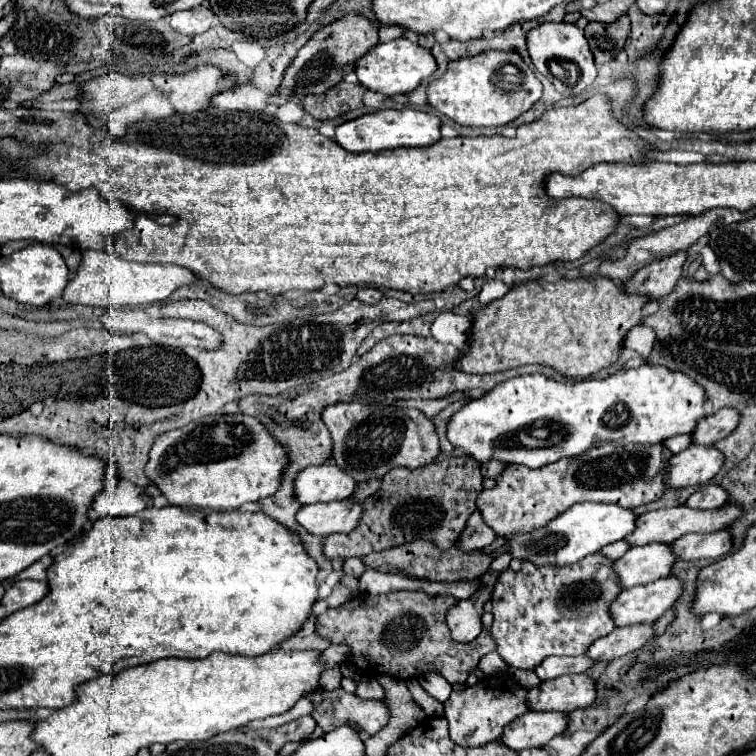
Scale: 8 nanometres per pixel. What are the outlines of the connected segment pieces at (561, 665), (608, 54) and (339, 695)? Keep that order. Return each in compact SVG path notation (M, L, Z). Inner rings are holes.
M587 655L581 657L549 657L545 659L541 665L535 667L535 673L541 681L559 677L559 675L569 675L569 673L585 673L587 669L591 669L597 661L595 659L587 659Z
M619 17L613 25L601 25L601 23L589 23L585 29L585 39L589 41L589 47L593 51L595 63L603 65L615 59L621 49L625 49L625 43L631 33L631 21L629 17Z
M319 689L311 699L315 703L313 719L323 731L333 731L335 727L345 725L345 721L355 721L365 733L375 735L391 719L391 711L385 701L363 699L357 693L345 693L343 689Z

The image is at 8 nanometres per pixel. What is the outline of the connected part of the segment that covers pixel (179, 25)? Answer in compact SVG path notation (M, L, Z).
M199 5L197 9L187 9L187 11L177 11L169 15L169 25L183 33L183 35L199 35L205 33L213 23L213 11L205 5Z

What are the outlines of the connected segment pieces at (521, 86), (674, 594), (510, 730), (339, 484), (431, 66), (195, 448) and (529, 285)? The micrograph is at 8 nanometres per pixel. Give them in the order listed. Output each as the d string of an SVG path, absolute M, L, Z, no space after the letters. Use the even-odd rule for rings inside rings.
M481 51L479 55L471 55L471 57L461 57L457 61L449 63L447 73L433 81L427 87L427 97L429 97L429 105L437 111L441 111L443 115L447 115L449 119L453 119L459 125L467 125L467 127L495 127L495 125L507 125L513 119L517 119L519 115L523 115L525 111L529 111L543 95L543 85L541 81L535 77L533 69L521 59L519 53L515 51Z
M673 575L647 585L625 589L611 605L615 625L625 627L635 623L653 623L675 605L683 591L683 581Z
M529 711L505 727L501 741L515 751L527 747L545 747L553 737L563 735L569 725L565 713L535 713Z
M333 461L303 469L295 481L295 497L303 505L347 499L355 489L357 481L353 481L353 477L349 477Z
M403 37L389 41L389 43L375 45L355 65L355 73L359 77L359 83L365 89L377 91L377 93L383 93L389 97L401 95L401 93L411 93L413 89L417 89L421 85L421 81L431 77L435 71L437 71L437 63L435 63L435 57L431 55L431 51L421 47L419 43L413 43L413 41L403 39Z
M207 415L197 421L191 421L183 429L173 429L159 435L151 447L151 459L145 467L149 479L161 489L171 505L201 509L201 511L229 511L239 509L249 501L261 501L271 497L281 487L281 475L289 467L289 449L275 439L275 435L251 415Z
M579 277L579 279L557 279L557 281L527 281L513 285L511 291L475 311L473 337L469 351L459 361L459 369L465 373L497 373L527 363L551 365L567 377L589 377L605 367L619 361L623 341L629 329L643 323L643 307L649 303L647 295L627 295L625 283L615 283L609 277Z

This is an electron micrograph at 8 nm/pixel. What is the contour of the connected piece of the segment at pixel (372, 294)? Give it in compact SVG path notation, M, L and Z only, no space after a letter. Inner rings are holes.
M361 287L357 293L357 299L363 303L377 303L381 297L383 297L383 293L377 287Z

